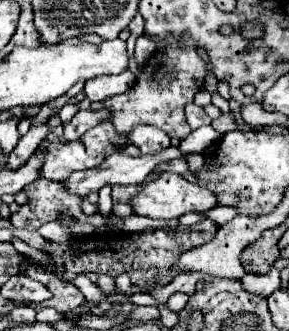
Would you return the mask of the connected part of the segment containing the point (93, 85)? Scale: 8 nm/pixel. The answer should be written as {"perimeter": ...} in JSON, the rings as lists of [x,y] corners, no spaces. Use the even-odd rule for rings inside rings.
{"perimeter":[[[125,70],[119,76],[101,76],[101,78],[93,78],[89,82],[85,82],[85,94],[91,102],[95,100],[107,100],[111,96],[123,94],[133,86],[135,78],[131,74],[131,70]]]}

